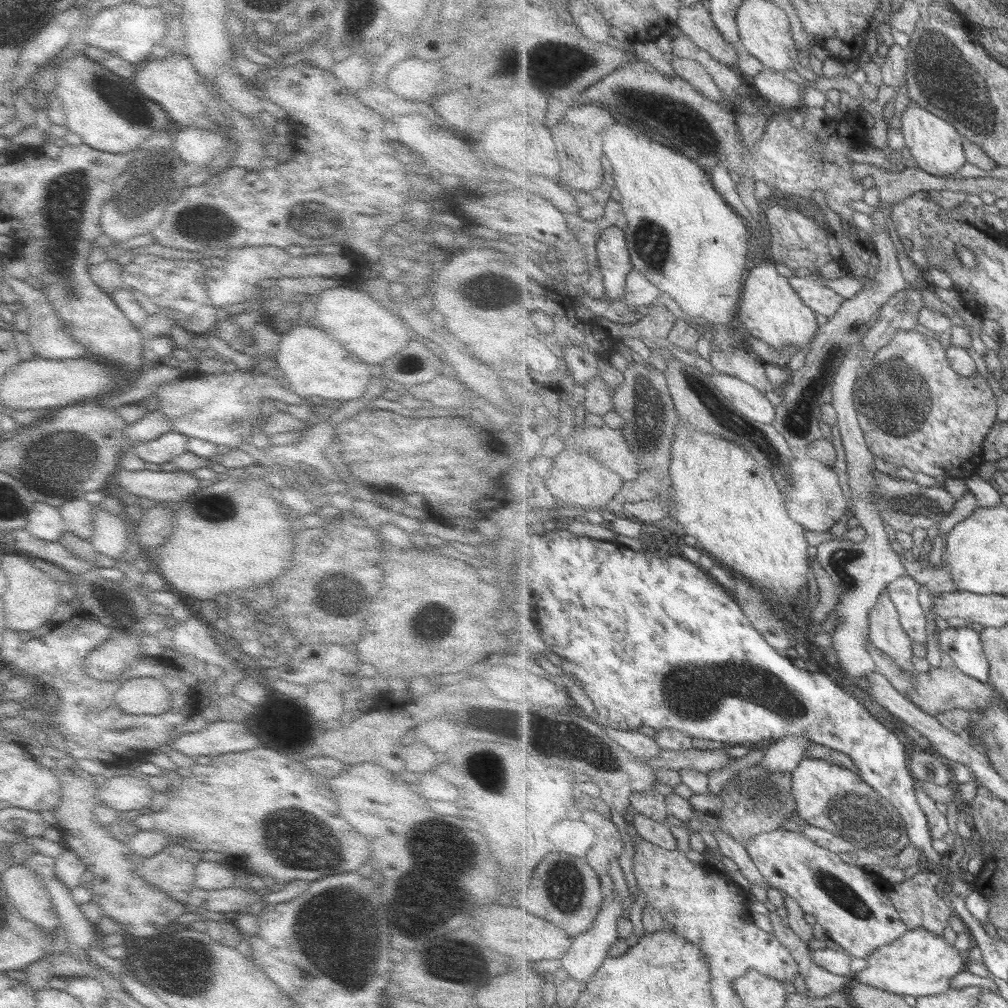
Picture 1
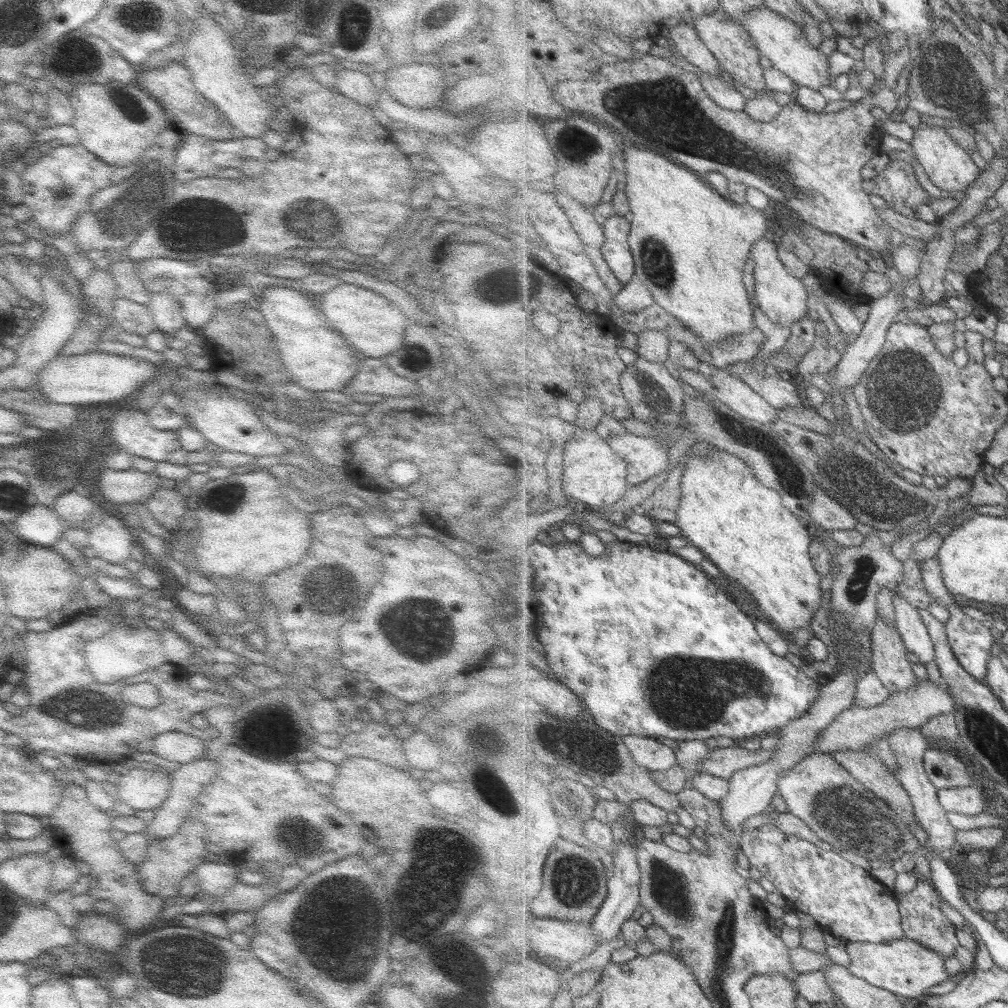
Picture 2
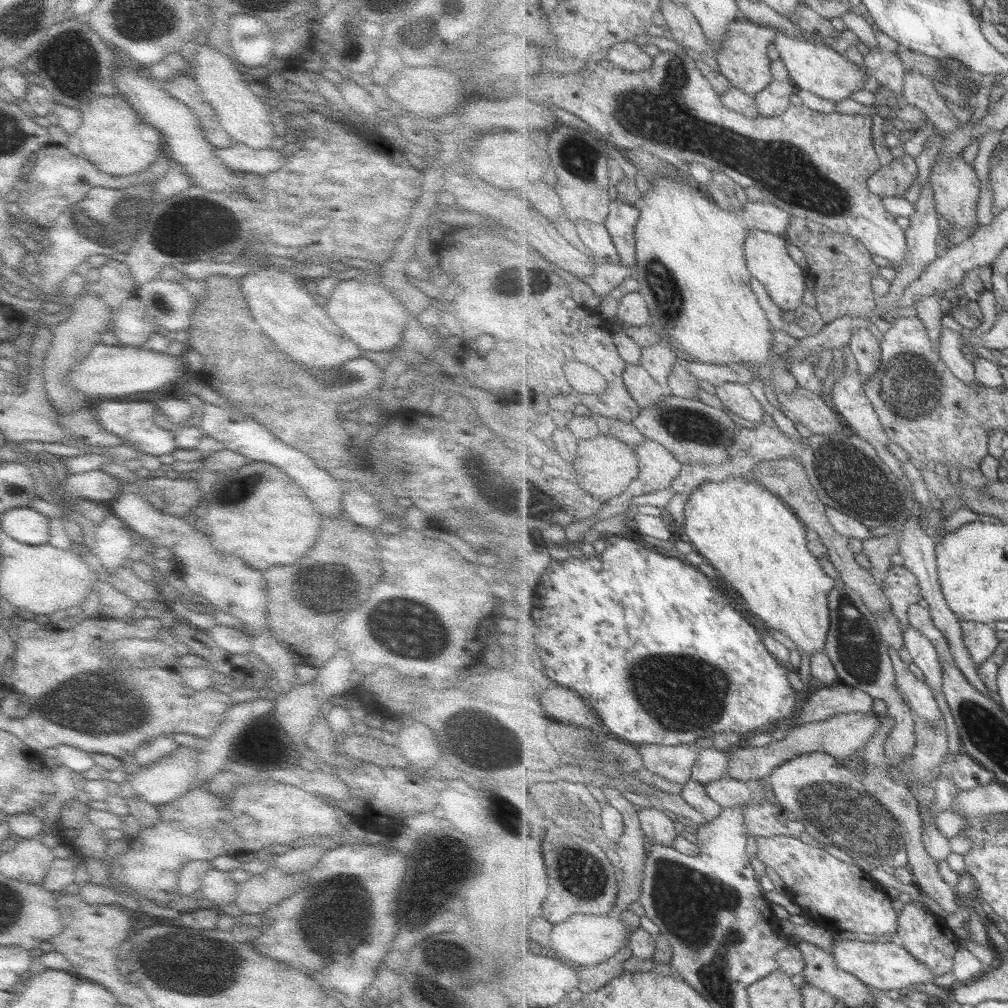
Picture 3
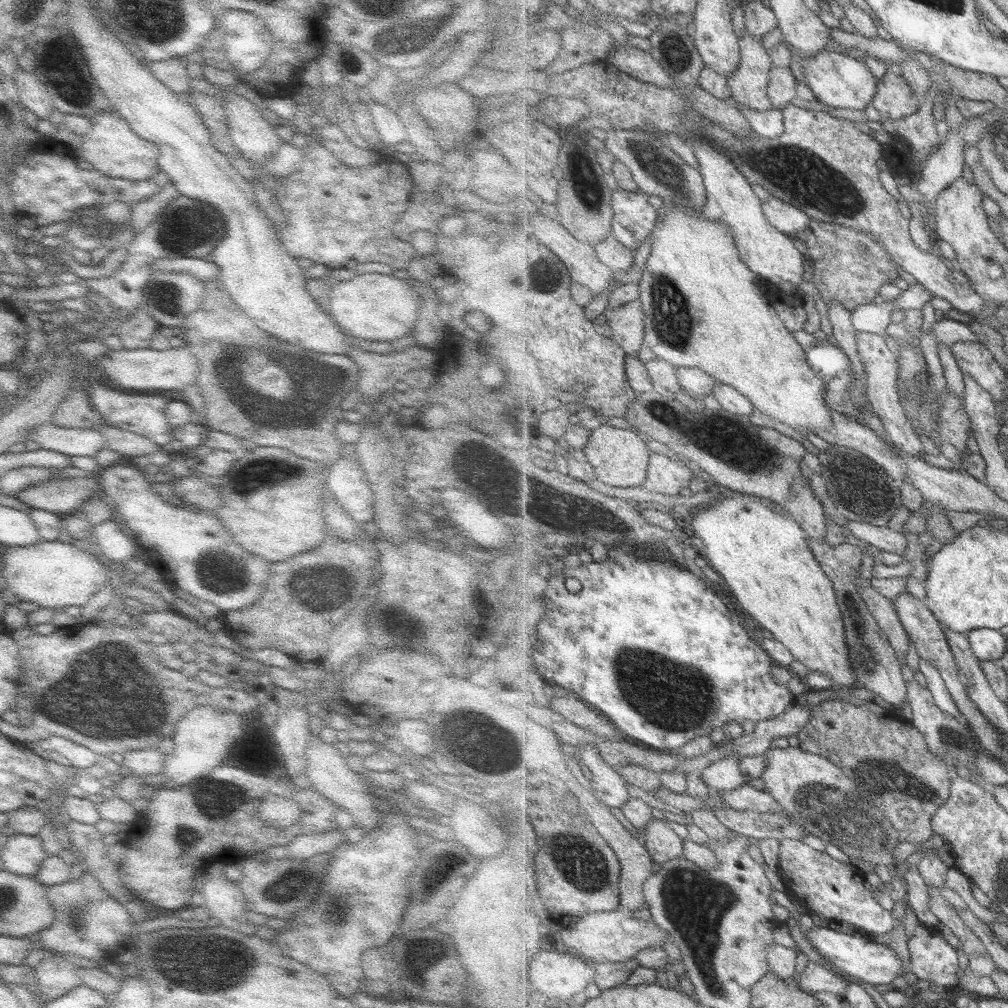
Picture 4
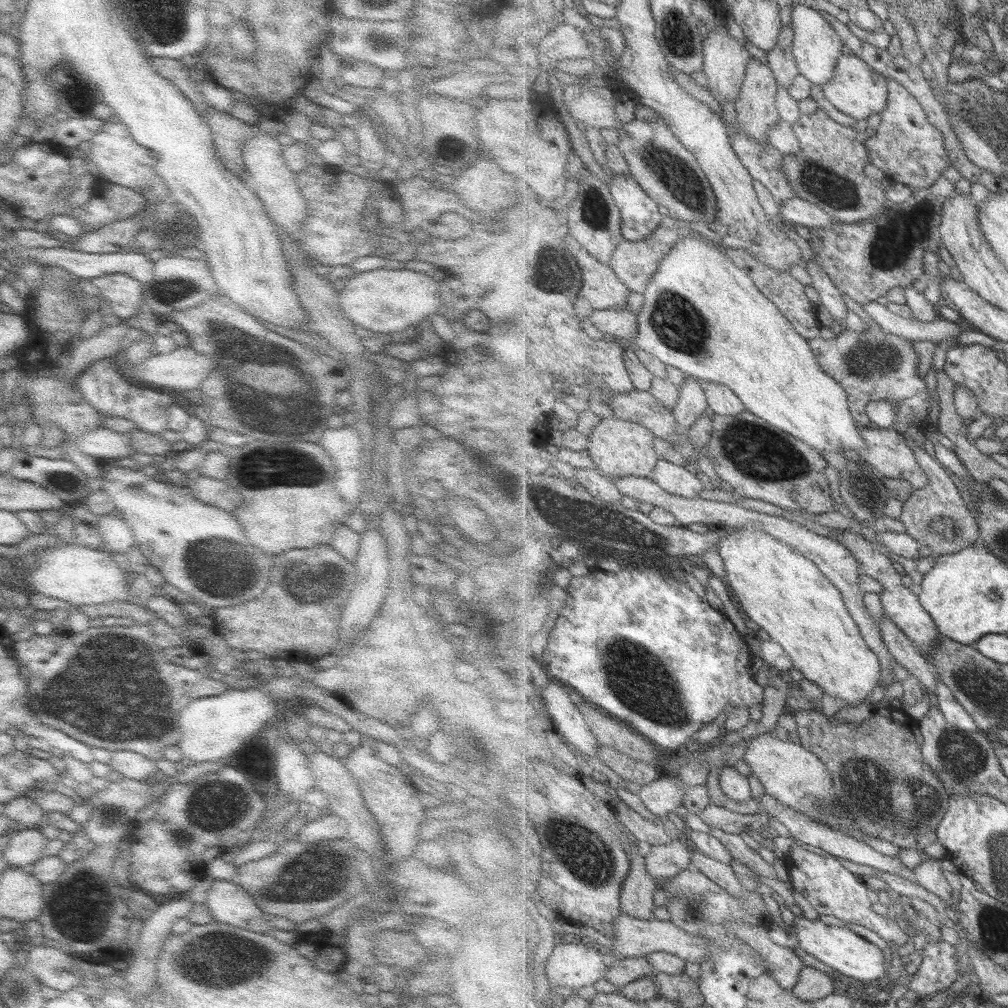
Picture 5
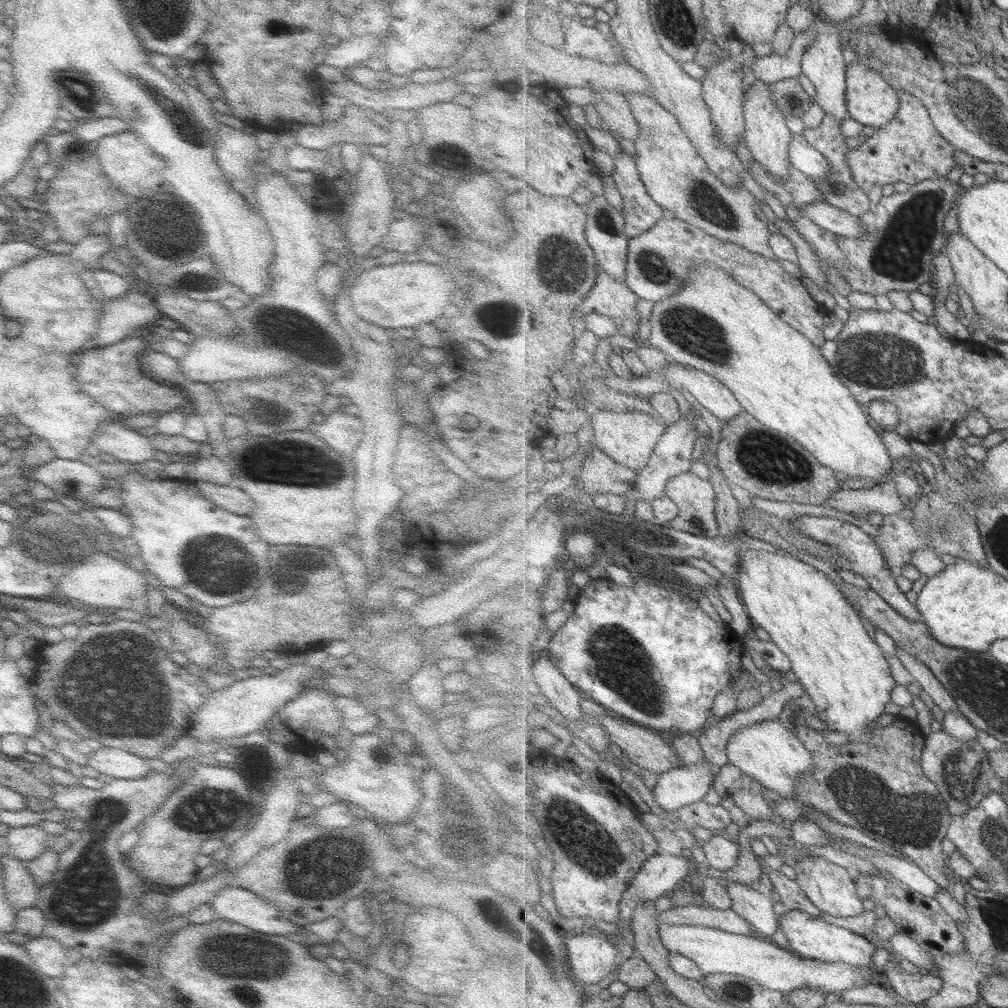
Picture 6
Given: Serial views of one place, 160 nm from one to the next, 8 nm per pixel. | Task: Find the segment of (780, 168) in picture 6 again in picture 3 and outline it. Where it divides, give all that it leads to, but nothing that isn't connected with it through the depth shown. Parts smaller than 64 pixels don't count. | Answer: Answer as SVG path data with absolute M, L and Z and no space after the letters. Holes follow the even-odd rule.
M747 19L736 20L729 25L726 40L722 42L715 59L718 62L718 70L729 80L730 86L755 98L773 83L772 60L769 59L767 48L774 42L775 37L775 28L762 27Z

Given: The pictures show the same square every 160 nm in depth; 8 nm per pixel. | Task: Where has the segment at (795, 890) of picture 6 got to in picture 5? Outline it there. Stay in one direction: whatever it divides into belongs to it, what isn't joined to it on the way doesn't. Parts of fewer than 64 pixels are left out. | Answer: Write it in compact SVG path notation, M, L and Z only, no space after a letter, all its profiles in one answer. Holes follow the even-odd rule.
M710 828L711 834L718 838L727 848L733 853L735 859L743 861L744 864L749 866L757 875L765 876L767 878L776 878L777 872L773 865L766 862L761 856L759 851L753 850L745 844L743 838L738 834L731 834L719 828Z

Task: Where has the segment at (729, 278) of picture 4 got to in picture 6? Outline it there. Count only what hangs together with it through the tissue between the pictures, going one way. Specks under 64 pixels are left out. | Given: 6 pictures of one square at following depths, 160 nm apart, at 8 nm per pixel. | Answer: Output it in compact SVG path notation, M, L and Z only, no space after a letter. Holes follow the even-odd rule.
M706 262L698 264L682 290L654 304L649 321L652 328L647 339L648 345L653 345L667 355L669 361L717 377L738 398L744 408L743 412L752 414L771 431L778 431L779 435L797 440L827 468L843 472L853 480L873 478L877 483L893 470L895 460L888 451L882 430L872 422L871 416L853 396L851 389L836 376L832 364L824 357L820 347L813 344L804 333L781 320L760 296L733 280L724 269Z

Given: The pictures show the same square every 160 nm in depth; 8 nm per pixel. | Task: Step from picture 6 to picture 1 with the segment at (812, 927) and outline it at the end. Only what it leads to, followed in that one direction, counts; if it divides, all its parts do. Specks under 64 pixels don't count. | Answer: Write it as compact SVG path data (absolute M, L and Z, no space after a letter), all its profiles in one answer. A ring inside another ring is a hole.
M929 929L908 930L900 939L878 948L871 956L867 957L865 959L866 968L854 974L852 978L873 988L883 989L901 996L914 996L916 999L924 996L935 996L951 989L951 980L966 970L968 963L963 963L961 953L956 945L949 947L942 936L937 936L935 932L929 932Z

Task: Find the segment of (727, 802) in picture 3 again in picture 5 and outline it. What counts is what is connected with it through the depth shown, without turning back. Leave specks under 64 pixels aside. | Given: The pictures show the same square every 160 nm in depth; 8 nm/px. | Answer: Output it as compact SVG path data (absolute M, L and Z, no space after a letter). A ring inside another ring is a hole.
M764 794L762 797L755 798L760 805L763 805L765 814L777 819L781 822L790 832L791 838L802 846L806 846L810 849L815 849L820 853L828 854L834 858L843 858L859 865L875 868L876 870L882 870L886 873L898 874L911 881L916 878L914 869L908 868L901 860L896 858L889 858L877 852L873 843L868 843L865 839L859 838L859 836L851 836L843 832L838 831L830 826L821 824L816 820L813 820L810 816L796 811L794 808L785 806L782 802L779 802L776 798L773 798L769 794Z

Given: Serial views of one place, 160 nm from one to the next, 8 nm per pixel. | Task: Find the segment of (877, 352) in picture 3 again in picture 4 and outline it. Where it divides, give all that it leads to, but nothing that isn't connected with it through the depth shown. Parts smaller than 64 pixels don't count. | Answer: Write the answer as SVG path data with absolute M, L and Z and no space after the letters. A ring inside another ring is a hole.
M860 332L857 335L858 351L863 362L864 386L866 396L871 404L872 410L880 418L885 429L886 438L899 447L902 451L914 457L921 458L925 452L925 446L917 435L904 406L902 405L900 388L897 384L899 379L900 362L893 348L885 342L882 334Z

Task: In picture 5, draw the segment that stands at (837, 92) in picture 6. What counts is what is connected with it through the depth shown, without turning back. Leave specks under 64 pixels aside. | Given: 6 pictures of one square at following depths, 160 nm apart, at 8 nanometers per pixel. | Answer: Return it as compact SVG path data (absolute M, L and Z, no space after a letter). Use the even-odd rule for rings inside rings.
M800 4L792 5L792 24L795 31L794 43L791 48L800 74L810 80L812 84L827 85L834 79L838 60L843 54L845 42L836 28L824 17L820 11Z

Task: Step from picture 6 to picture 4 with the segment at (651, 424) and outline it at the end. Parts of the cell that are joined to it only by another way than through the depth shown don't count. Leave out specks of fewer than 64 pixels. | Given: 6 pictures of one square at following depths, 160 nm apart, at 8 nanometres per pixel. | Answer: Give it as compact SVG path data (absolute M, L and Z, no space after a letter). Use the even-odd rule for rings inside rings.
M600 425L593 429L589 442L584 446L583 452L588 461L594 466L599 480L615 487L620 493L624 488L642 486L648 478L649 463L652 452L645 444L645 436L634 428L621 429L608 425Z

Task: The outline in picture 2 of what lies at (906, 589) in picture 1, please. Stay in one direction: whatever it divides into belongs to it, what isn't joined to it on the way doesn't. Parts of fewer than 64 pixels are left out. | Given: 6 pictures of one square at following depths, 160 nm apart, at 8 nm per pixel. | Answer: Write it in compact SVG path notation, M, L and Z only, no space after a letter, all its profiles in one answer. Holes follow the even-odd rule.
M893 592L897 631L902 635L909 653L919 658L920 664L935 662L934 645L927 626L921 621L921 610L909 604L901 593Z

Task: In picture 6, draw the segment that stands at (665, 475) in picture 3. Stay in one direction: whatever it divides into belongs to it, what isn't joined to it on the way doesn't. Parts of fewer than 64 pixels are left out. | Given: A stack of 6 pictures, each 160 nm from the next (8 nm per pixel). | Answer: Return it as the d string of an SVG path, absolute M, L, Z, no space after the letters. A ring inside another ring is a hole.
M691 471L670 479L666 495L679 507L677 518L667 526L695 536L717 538L720 525L716 517L716 489L711 481L697 477Z

